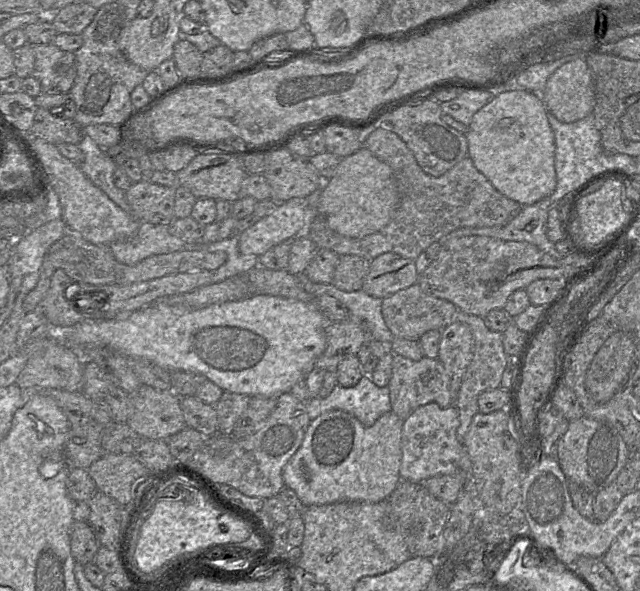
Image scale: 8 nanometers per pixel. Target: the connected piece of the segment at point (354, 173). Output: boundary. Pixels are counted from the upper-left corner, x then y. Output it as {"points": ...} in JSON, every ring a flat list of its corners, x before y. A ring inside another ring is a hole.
{"points":[[366,147,341,159,334,176,324,181,317,204,317,213,340,235,363,238,381,230,394,215,400,201,392,169]]}

